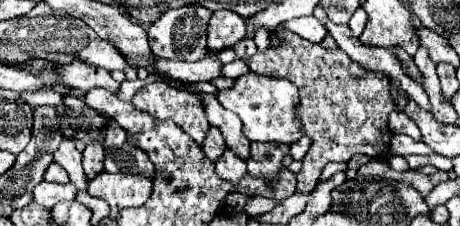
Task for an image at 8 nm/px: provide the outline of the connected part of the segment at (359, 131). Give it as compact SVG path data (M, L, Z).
M285 27L271 31L269 47L263 53L255 53L247 65L253 73L259 75L285 77L299 89L299 115L303 131L313 139L313 145L303 157L303 167L297 173L299 193L311 193L315 189L315 183L319 181L319 175L329 161L347 163L357 153L383 157L389 151L393 133L387 127L387 115L395 109L395 105L387 93L391 79L385 73L367 71L345 51L323 49L319 43L301 39Z

